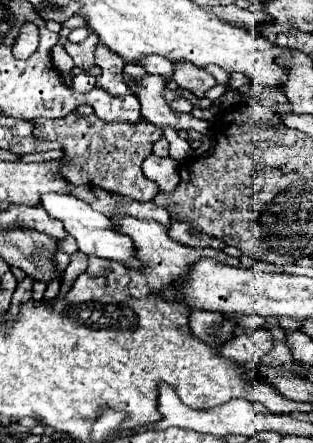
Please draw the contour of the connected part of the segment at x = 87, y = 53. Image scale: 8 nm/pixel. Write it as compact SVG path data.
M93 32L89 34L87 40L83 40L83 42L79 42L79 44L73 44L73 42L69 42L67 38L61 38L61 40L59 40L59 44L63 44L65 50L69 52L69 56L73 58L75 66L79 66L81 70L93 70L93 68L97 66L97 64L95 64L95 54L93 54L97 42L99 42L99 38L97 38Z

